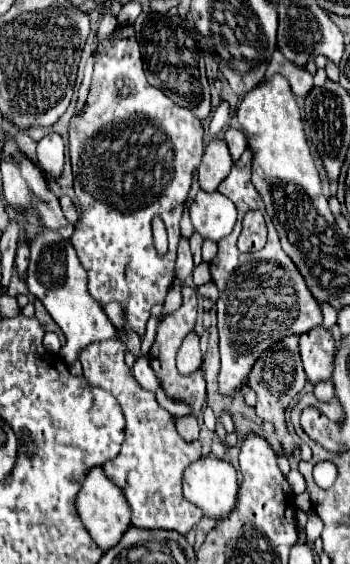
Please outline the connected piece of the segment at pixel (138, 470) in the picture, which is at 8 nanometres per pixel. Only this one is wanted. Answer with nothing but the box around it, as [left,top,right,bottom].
[81,327,203,535]

